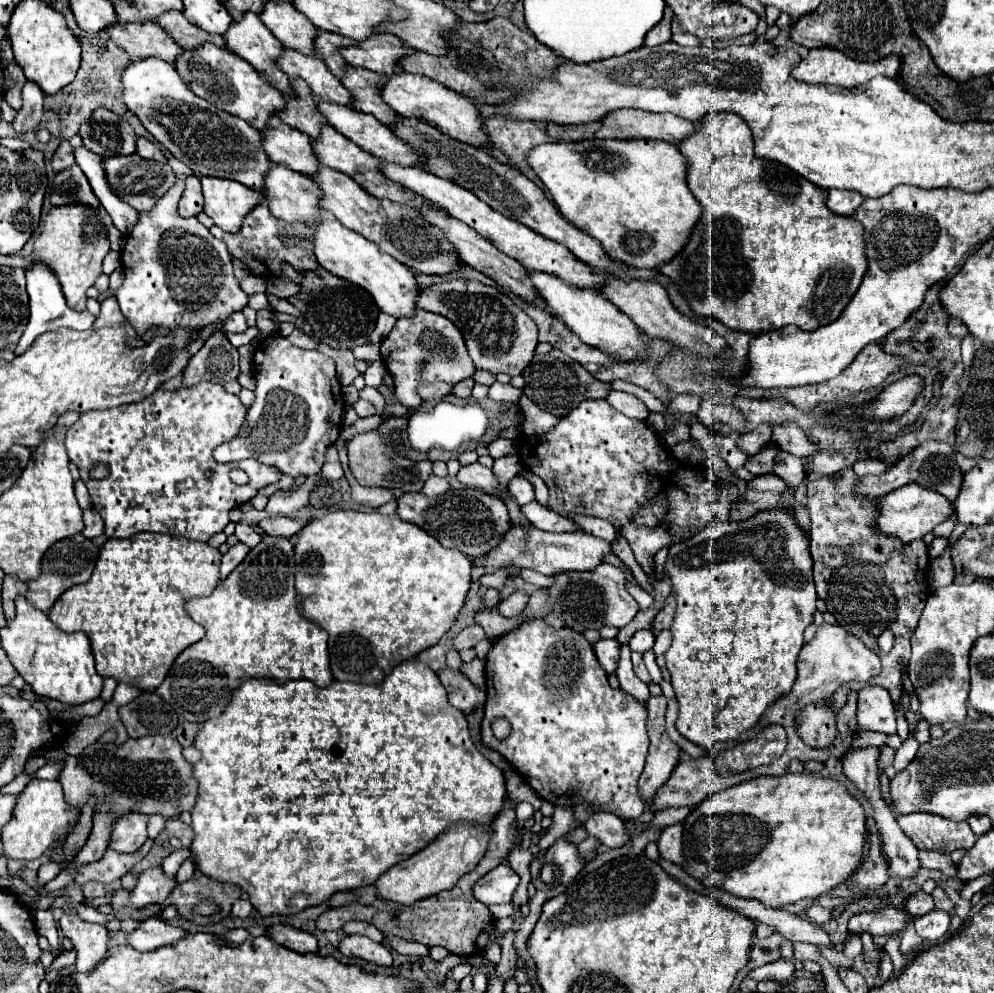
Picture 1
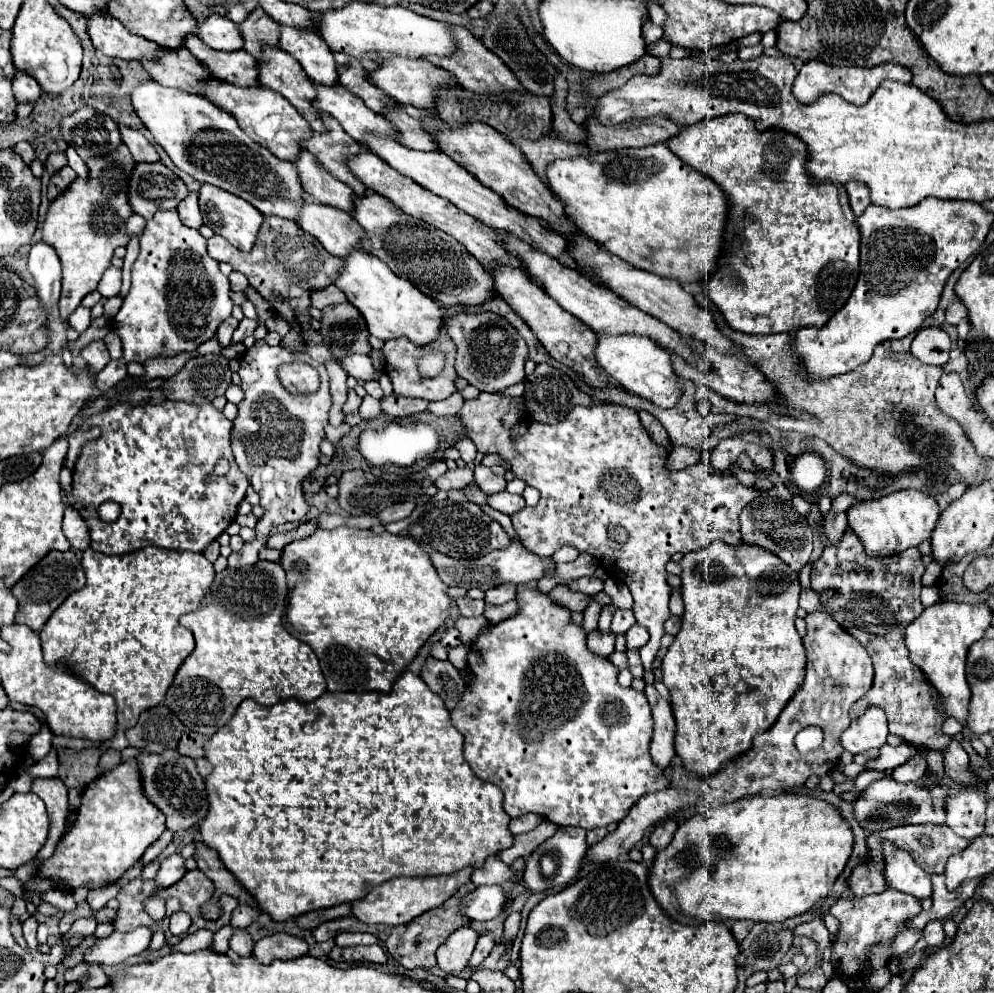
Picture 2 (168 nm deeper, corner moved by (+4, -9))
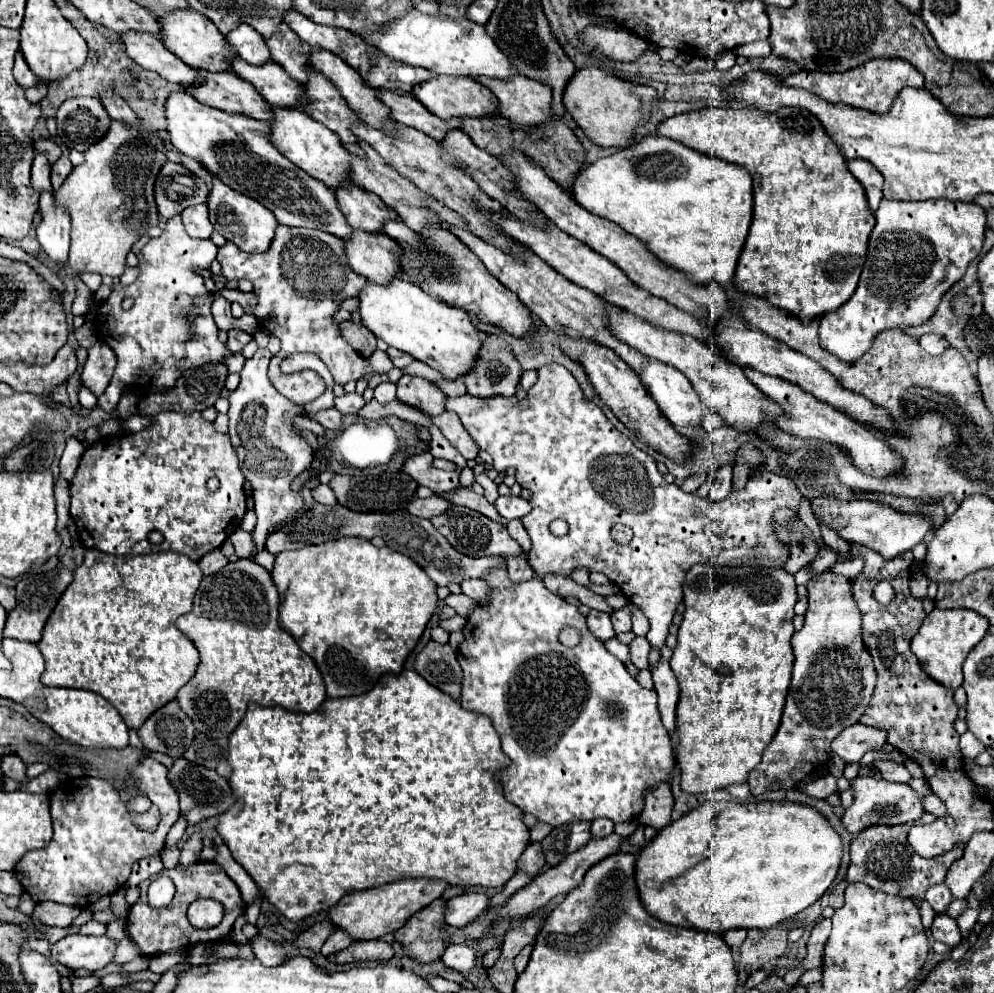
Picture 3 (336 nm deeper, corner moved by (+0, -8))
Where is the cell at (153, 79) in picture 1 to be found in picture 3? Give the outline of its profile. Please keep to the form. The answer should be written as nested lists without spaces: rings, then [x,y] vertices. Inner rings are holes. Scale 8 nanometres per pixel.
[[[172,92],[170,94],[170,98],[166,102],[166,120],[168,120],[170,142],[182,154],[200,160],[216,178],[220,178],[230,188],[234,188],[234,190],[238,190],[238,192],[242,192],[250,198],[256,198],[260,204],[264,204],[268,210],[274,212],[276,220],[280,224],[324,230],[328,234],[334,234],[340,240],[344,240],[344,238],[348,238],[348,234],[352,234],[352,228],[348,226],[344,214],[340,212],[340,208],[334,202],[336,200],[334,192],[328,186],[324,186],[322,182],[304,174],[304,170],[300,170],[292,162],[288,162],[288,158],[284,158],[272,146],[272,142],[268,142],[268,122],[252,120],[252,118],[242,116],[242,114],[226,114],[222,110],[200,104],[196,98],[192,98],[186,92]]]

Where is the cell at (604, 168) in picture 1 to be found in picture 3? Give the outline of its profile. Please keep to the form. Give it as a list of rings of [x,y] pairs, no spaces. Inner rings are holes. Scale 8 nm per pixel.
[[[644,136],[632,146],[582,168],[574,180],[572,198],[588,212],[602,216],[618,224],[624,232],[640,238],[662,262],[682,270],[696,284],[708,284],[712,280],[730,284],[734,280],[754,206],[752,176],[742,166],[718,160],[710,154],[700,154],[664,136]]]

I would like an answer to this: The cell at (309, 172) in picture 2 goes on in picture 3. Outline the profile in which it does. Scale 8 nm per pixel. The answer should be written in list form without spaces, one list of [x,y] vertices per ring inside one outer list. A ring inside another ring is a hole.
[[[350,186],[350,190],[334,190],[334,194],[342,214],[352,228],[382,234],[382,222],[388,218],[398,218],[394,210],[388,210],[384,202],[380,202],[380,198],[368,190]]]

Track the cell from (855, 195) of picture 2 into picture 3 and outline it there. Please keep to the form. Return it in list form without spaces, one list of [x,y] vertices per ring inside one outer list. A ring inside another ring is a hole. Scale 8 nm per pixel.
[[[854,158],[854,160],[848,160],[848,170],[858,178],[858,182],[864,186],[866,190],[866,196],[868,196],[868,202],[870,202],[870,208],[872,210],[878,210],[878,204],[882,200],[882,184],[884,184],[884,178],[882,174],[868,162],[862,162],[862,158]]]

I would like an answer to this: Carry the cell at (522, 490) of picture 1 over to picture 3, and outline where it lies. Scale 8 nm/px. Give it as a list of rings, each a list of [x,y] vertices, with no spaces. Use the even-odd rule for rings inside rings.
[[[500,496],[496,500],[496,510],[506,520],[514,520],[514,518],[524,518],[532,510],[532,506],[528,500],[520,496]]]

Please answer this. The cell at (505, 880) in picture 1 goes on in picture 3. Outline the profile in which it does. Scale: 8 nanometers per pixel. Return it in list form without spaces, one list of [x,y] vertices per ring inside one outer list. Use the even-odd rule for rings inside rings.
[[[482,892],[462,894],[456,898],[450,898],[446,902],[446,922],[454,928],[462,928],[468,922],[472,922],[476,916],[486,912],[490,908],[490,898]]]

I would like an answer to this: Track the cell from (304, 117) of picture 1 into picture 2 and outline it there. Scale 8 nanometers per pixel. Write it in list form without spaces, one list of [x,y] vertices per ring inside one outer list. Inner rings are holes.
[[[320,113],[320,119],[322,119],[326,131],[324,133],[312,131],[310,137],[302,141],[302,147],[308,149],[310,153],[314,153],[316,159],[324,165],[324,169],[328,169],[334,177],[348,183],[356,195],[364,195],[366,187],[360,181],[356,181],[356,177],[352,177],[352,173],[344,167],[344,159],[348,155],[354,155],[360,151],[358,143],[330,115]]]

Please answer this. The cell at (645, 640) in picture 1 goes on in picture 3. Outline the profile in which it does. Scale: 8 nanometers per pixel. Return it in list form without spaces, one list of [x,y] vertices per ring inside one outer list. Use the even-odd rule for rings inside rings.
[[[632,606],[632,632],[636,636],[646,636],[648,630],[650,630],[650,622],[648,622],[646,614],[640,608]]]

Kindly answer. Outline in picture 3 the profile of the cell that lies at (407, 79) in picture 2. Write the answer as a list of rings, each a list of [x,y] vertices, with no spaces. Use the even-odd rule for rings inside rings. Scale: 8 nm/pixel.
[[[434,76],[430,82],[418,84],[414,96],[436,116],[448,118],[470,118],[470,116],[488,116],[498,114],[496,96],[478,80],[472,78],[454,78],[454,76]]]

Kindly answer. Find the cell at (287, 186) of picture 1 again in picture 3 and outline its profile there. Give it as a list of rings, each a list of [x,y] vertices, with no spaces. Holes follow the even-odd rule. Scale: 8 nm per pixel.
[[[354,230],[352,238],[344,244],[350,268],[370,282],[388,284],[400,276],[400,246],[386,234],[368,234]]]

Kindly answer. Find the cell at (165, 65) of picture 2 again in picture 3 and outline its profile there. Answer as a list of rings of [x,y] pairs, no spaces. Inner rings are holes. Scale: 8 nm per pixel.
[[[204,72],[204,74],[208,74],[208,80],[202,86],[186,88],[186,92],[192,94],[198,102],[224,110],[228,114],[244,114],[248,118],[268,122],[268,110],[272,110],[272,106],[268,102],[264,102],[264,98],[260,98],[260,94],[256,94],[256,88],[250,82],[244,82],[244,78],[240,78],[232,72]]]

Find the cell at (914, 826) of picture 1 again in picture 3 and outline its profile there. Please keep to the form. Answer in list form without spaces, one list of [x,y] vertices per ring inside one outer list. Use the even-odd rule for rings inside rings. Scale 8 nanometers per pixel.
[[[912,822],[900,824],[900,826],[868,826],[868,830],[862,830],[850,846],[850,866],[846,880],[838,884],[830,892],[830,906],[840,908],[844,906],[844,890],[852,882],[864,882],[874,890],[882,890],[886,894],[894,896],[904,896],[904,898],[914,898],[914,900],[924,900],[924,890],[928,886],[944,882],[944,876],[948,868],[952,866],[954,860],[958,860],[964,852],[964,846],[956,846],[948,854],[934,856],[934,858],[922,858],[918,856],[912,846],[908,846],[908,830],[912,828]]]

